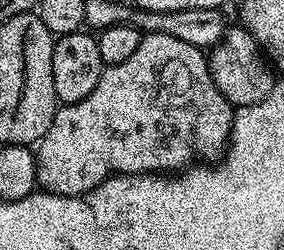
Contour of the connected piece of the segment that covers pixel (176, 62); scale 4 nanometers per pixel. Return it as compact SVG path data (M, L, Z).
M149 32L143 36L140 48L136 49L132 57L120 65L107 66L101 75L96 89L76 103L67 103L59 106L56 117L48 129L48 133L37 144L37 186L43 192L51 195L87 195L89 191L95 191L103 182L116 174L120 175L145 175L147 173L178 173L191 166L195 161L218 161L223 158L227 150L230 134L234 125L235 108L226 100L224 93L220 91L214 80L213 71L210 69L209 58L205 52L178 37L171 34Z

